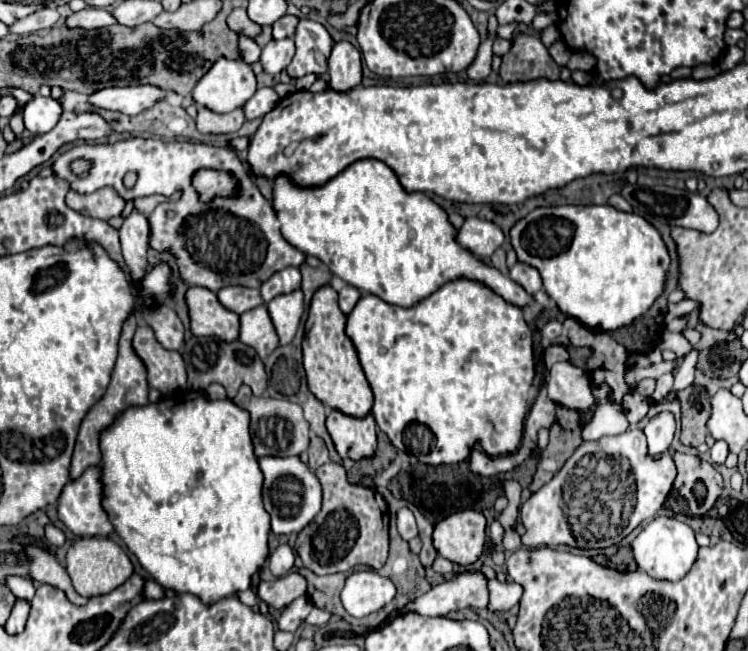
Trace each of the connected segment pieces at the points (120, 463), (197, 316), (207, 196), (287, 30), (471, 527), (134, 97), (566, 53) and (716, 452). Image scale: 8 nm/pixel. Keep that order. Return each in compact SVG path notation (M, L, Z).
M182 391L164 397L160 403L148 403L146 407L130 407L118 415L118 419L100 435L102 449L102 483L104 483L104 509L116 529L124 539L128 549L138 557L140 565L164 587L174 589L176 593L198 595L204 603L216 603L222 597L230 597L236 591L244 591L252 585L252 575L264 565L268 557L268 533L270 533L270 515L262 505L262 471L254 455L250 439L250 417L248 411L236 407L230 399L210 401L200 391Z
M190 287L186 293L190 307L190 329L196 337L220 337L236 341L240 333L240 317L228 311L206 287Z
M196 171L192 183L202 203L210 203L216 197L234 197L240 191L240 181L232 171Z
M284 15L284 17L280 17L280 19L272 25L272 35L274 35L274 39L294 37L296 23L298 23L298 17L292 17L292 15Z
M466 509L448 515L434 527L436 551L458 565L476 563L486 545L486 517L480 511Z
M136 85L136 87L110 87L90 95L90 103L96 109L112 109L126 115L138 115L144 109L150 109L158 101L166 97L166 91L152 85Z
M556 41L551 47L548 49L552 59L561 67L567 64L570 58L570 50L568 50L567 46L563 41Z
M716 441L716 445L710 449L710 455L712 455L712 461L718 463L718 465L724 465L726 457L728 457L728 443L724 441Z

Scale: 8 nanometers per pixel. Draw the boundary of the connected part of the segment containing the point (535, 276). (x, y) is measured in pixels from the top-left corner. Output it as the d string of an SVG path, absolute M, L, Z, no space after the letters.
M520 261L510 269L510 279L520 283L528 291L528 295L534 295L536 291L542 289L542 277L536 271L536 267L520 263Z

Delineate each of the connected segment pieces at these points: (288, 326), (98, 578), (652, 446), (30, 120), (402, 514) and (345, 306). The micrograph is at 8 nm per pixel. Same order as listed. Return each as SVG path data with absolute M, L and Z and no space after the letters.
M292 291L288 295L278 295L276 299L266 303L276 333L280 337L280 345L288 345L300 325L300 317L304 311L304 297L302 291Z
M82 537L74 541L66 555L66 569L70 573L74 589L82 597L94 597L94 595L108 595L116 587L124 585L126 579L132 575L132 563L128 555L122 551L122 547L111 539L104 537Z
M660 413L654 419L650 419L644 429L644 435L648 439L648 453L654 459L660 459L660 455L664 455L672 445L672 437L674 437L672 413Z
M34 95L22 109L24 125L34 135L48 133L58 123L60 113L62 113L60 103L54 101L52 97L42 97L42 95Z
M400 509L398 511L398 533L402 535L402 539L410 541L412 537L418 535L418 529L416 529L416 519L412 515L410 509Z
M346 285L346 287L342 287L340 289L340 309L348 315L354 307L356 307L356 303L360 301L360 291L356 289L356 287L352 287L352 285Z

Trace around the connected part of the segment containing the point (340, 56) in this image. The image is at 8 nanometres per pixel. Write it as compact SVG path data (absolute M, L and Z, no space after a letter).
M338 41L332 47L328 59L328 73L330 73L330 87L336 91L348 91L362 81L362 57L360 51L348 43Z

